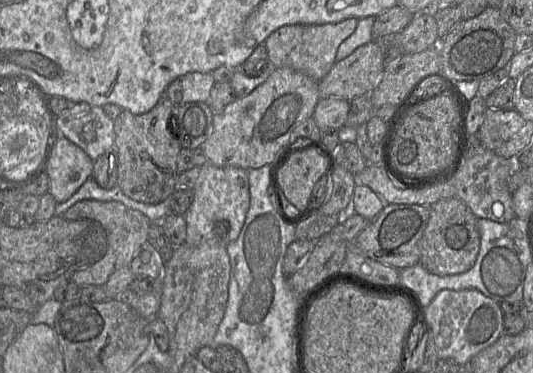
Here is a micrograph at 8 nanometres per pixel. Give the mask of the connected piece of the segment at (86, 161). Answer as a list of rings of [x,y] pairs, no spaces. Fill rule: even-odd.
[[[58,134],[46,170],[49,193],[57,203],[70,199],[93,176],[94,160],[79,146]]]

